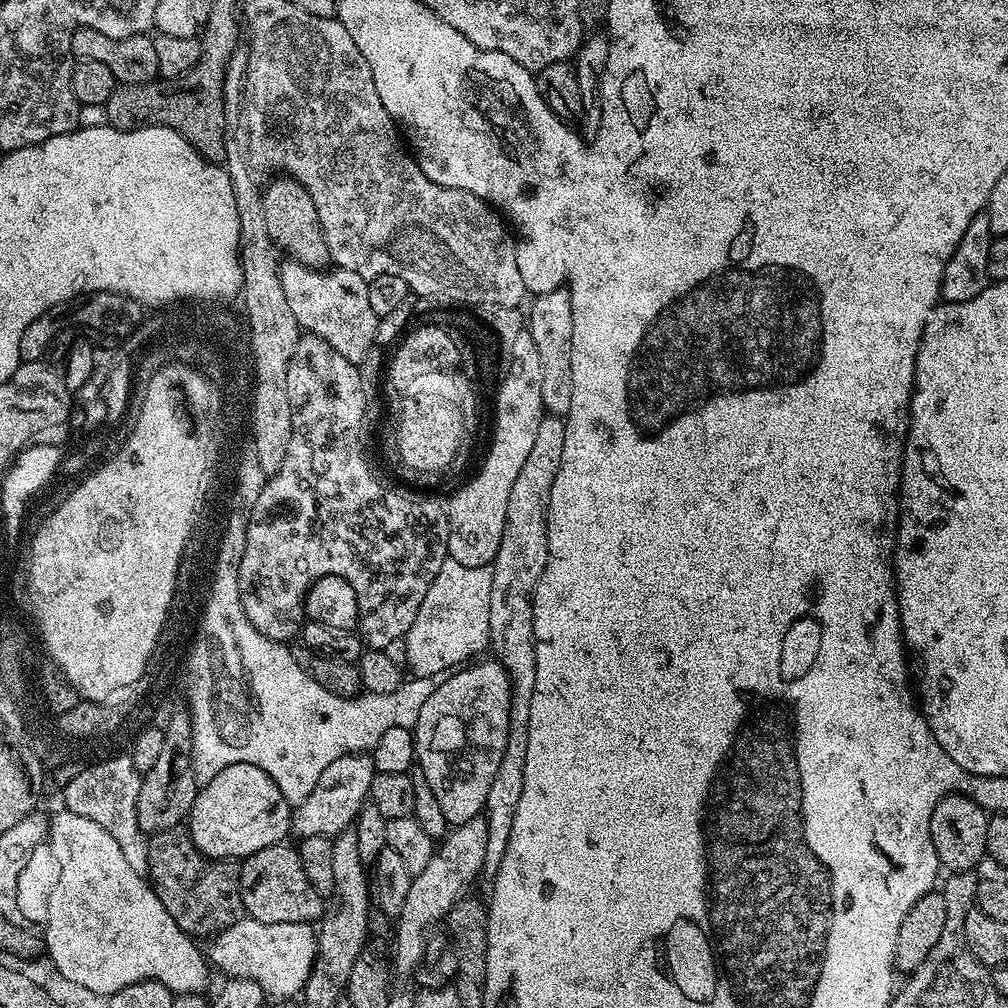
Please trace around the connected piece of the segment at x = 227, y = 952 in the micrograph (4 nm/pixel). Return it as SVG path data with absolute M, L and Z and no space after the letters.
M241 918L211 937L206 956L213 969L221 968L228 978L253 980L269 997L292 998L314 972L317 962L317 933L311 923L267 924Z

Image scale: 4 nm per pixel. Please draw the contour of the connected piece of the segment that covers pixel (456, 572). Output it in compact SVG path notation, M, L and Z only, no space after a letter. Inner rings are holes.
M451 558L442 562L442 570L438 570L434 582L430 582L430 590L426 590L426 598L422 598L422 606L418 606L418 614L414 614L414 622L402 641L404 656L408 659L408 668L413 677L436 678L441 674L451 673L479 657L479 652L489 647L491 581L491 567L462 566L462 562L454 562Z

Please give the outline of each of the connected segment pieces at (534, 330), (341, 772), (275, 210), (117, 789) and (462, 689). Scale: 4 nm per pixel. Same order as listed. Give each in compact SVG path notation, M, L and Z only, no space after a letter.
M561 286L552 292L542 292L535 297L532 313L526 316L526 331L534 338L538 346L538 355L542 361L542 402L549 416L567 417L570 410L570 398L574 395L574 378L570 370L570 354L574 343L574 310L572 293Z
M349 754L342 758L334 758L334 762L330 762L330 766L322 770L314 790L310 790L304 801L293 807L291 835L296 835L300 840L315 836L333 838L349 829L369 799L368 791L376 773L371 755Z
M281 175L279 178L272 178L269 184L263 189L264 209L266 210L266 230L270 230L270 238L275 240L281 249L288 251L287 255L298 263L308 268L327 269L330 264L328 254L328 240L324 237L322 226L318 222L318 210L314 210L314 198L297 180L290 176Z
M117 754L108 757L111 764L97 767L90 764L79 769L80 772L64 788L63 807L69 812L90 818L98 822L118 842L118 850L122 850L122 858L126 858L134 871L144 874L148 871L149 837L138 826L136 803L142 779L141 773L132 764L128 754Z
M487 659L469 663L441 679L430 698L422 702L414 729L416 764L426 774L434 798L438 798L442 814L452 826L470 822L483 813L490 782L494 782L502 750L506 750L512 683L499 660Z

